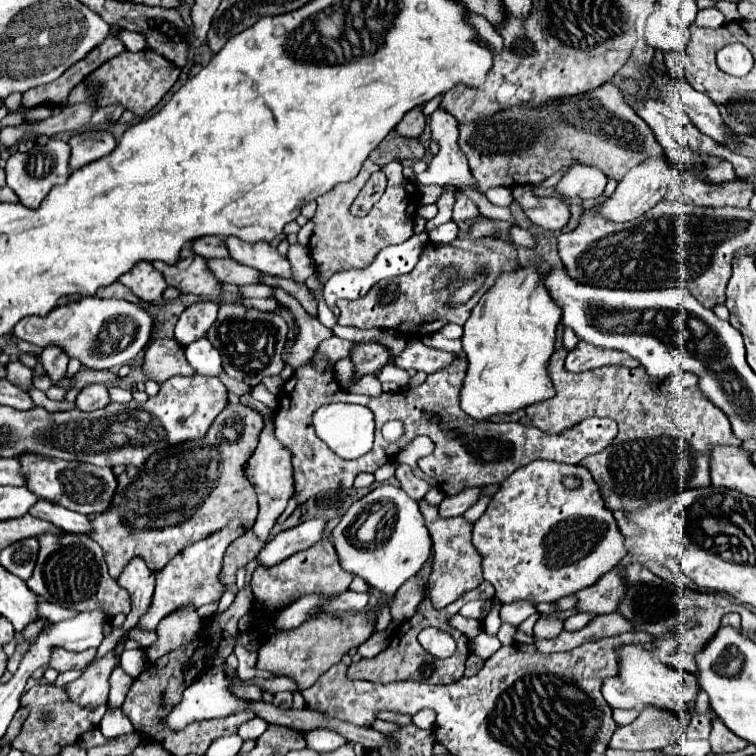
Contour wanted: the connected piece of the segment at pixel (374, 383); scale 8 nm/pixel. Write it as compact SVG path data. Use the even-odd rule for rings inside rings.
M362 376L360 382L354 384L354 392L366 394L366 396L380 396L382 394L382 386L374 376Z

